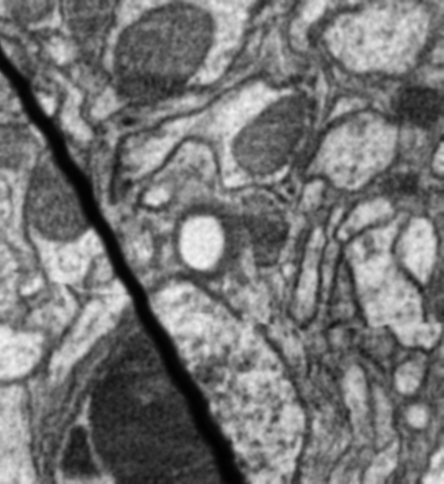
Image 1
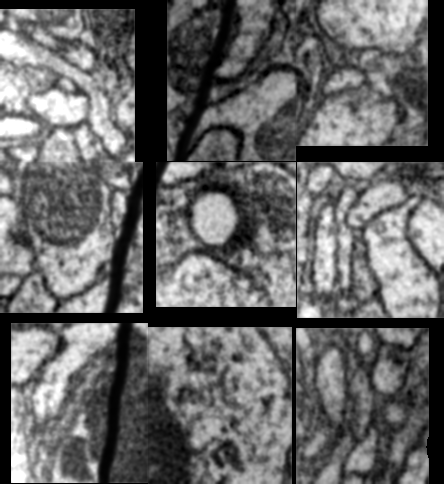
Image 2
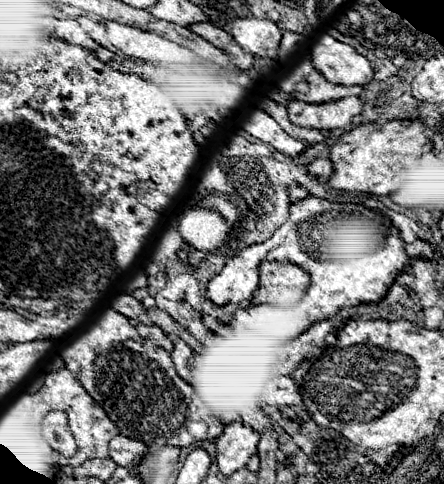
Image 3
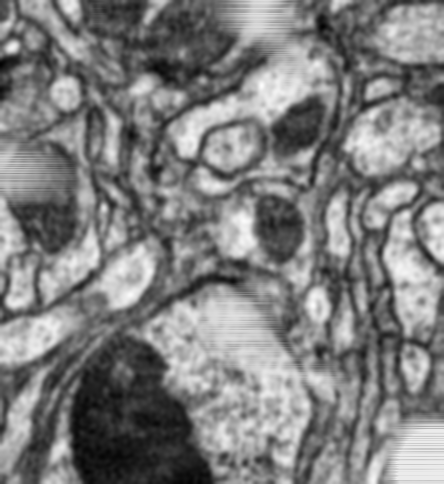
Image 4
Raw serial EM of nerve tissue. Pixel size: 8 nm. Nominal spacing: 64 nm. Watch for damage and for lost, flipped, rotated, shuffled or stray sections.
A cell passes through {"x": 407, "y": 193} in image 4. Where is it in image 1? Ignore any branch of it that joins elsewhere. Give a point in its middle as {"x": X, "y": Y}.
{"x": 375, "y": 211}

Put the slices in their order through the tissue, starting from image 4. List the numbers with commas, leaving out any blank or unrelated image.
4, 3, 2, 1

